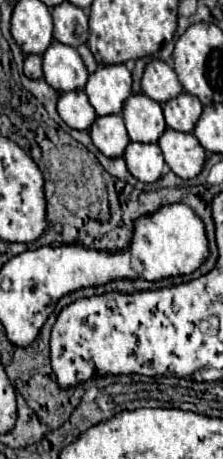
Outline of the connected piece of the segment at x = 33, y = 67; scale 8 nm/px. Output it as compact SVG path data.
M26 55L24 75L30 77L30 79L40 79L42 77L42 57L40 55Z

